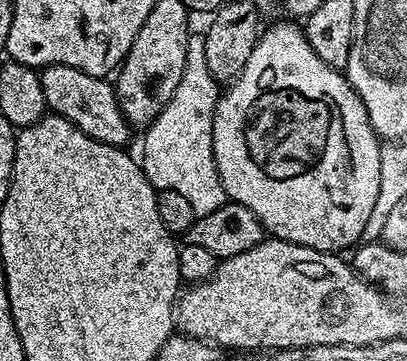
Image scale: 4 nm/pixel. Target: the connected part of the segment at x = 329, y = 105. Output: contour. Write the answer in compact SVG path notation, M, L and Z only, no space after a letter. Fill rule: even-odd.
M288 22L292 24L276 24L272 29L261 31L254 50L250 54L249 60L246 61L246 66L237 74L235 80L231 81L219 93L219 100L216 106L216 113L214 114L213 122L213 154L214 162L217 163L218 177L220 177L222 186L225 188L225 194L227 199L234 204L241 204L246 207L247 210L250 210L257 216L260 220L261 226L264 228L265 233L269 237L275 238L277 240L285 240L291 244L297 244L298 246L306 246L310 250L318 250L319 252L331 252L333 254L343 253L345 250L343 248L351 249L353 246L359 245L361 243L361 236L365 229L366 222L369 221L370 214L373 213L374 202L377 201L378 197L378 188L379 182L381 179L381 163L379 162L380 158L380 149L382 141L379 136L377 136L376 131L370 126L370 118L366 114L366 106L362 102L362 98L358 95L357 92L350 86L347 75L339 68L331 68L326 66L326 62L322 62L322 58L318 58L318 54L314 54L314 50L310 46L307 36L304 35L303 27L296 22Z

